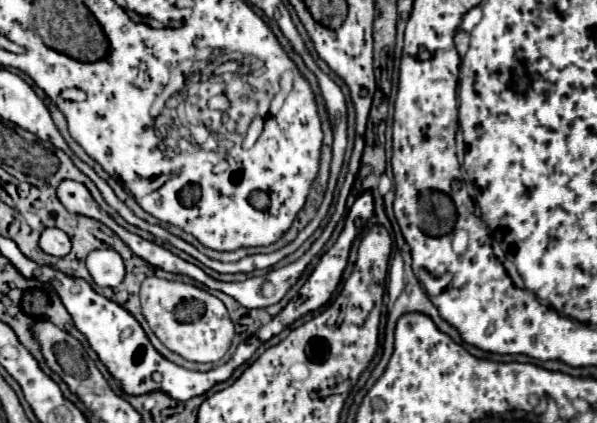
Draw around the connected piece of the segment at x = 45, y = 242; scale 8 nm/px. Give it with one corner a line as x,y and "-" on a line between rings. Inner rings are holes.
44,229
40,235
40,249
52,257
66,257
70,253
70,239
62,229

